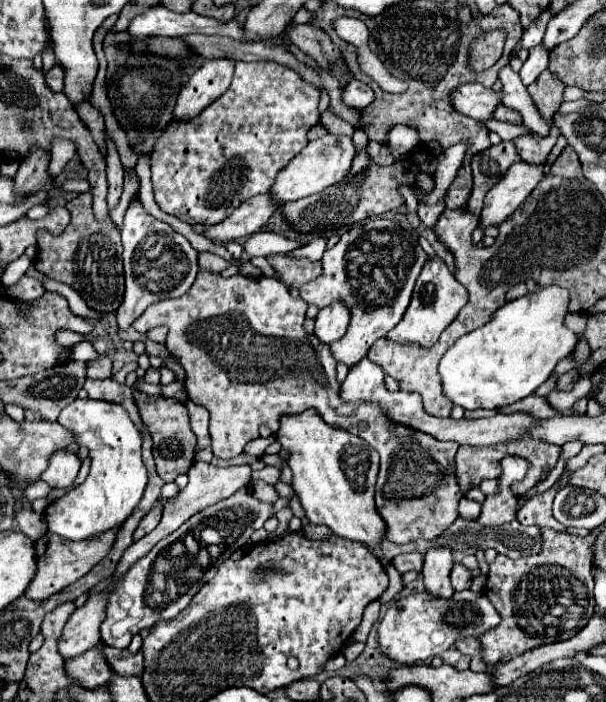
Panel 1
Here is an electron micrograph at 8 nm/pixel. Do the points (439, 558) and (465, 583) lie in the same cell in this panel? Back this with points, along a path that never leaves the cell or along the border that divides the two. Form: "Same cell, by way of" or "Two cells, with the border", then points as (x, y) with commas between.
Two cells, with the border (454, 565), (451, 569), (450, 574), (451, 585), (453, 586), (454, 592)

